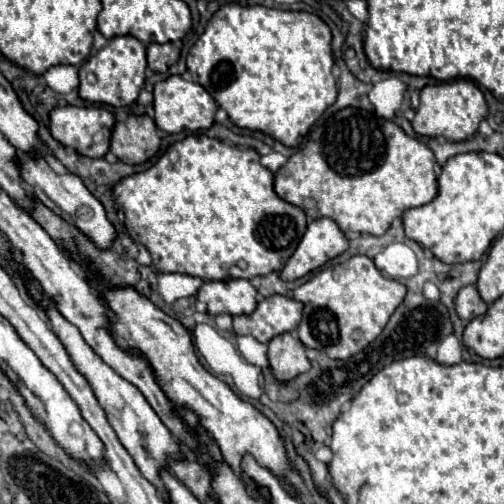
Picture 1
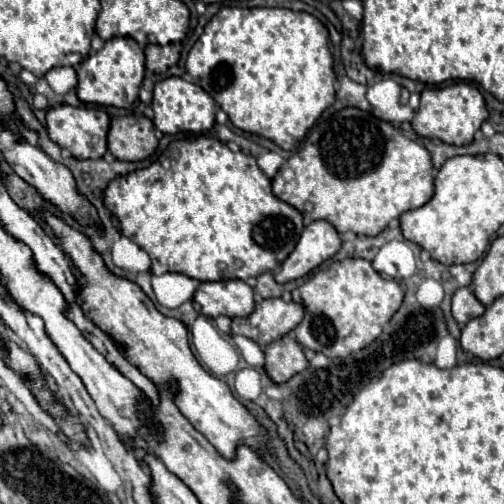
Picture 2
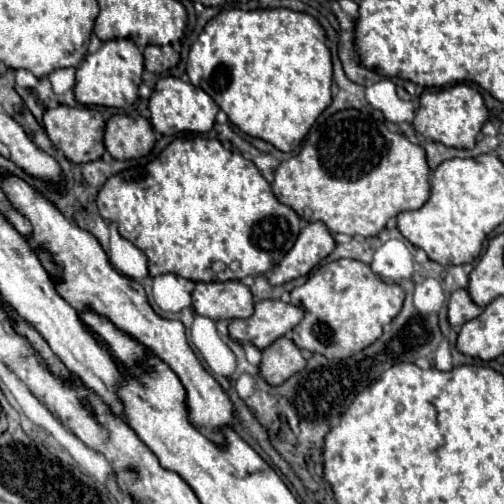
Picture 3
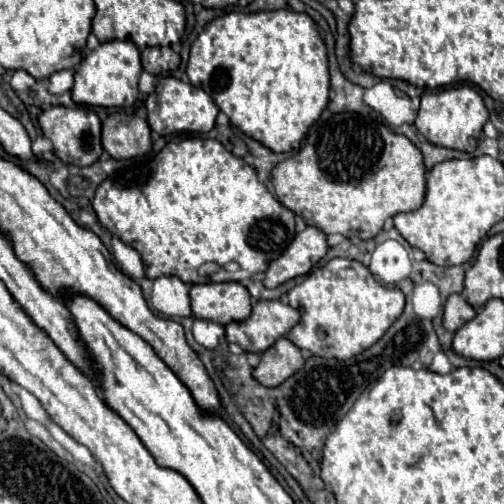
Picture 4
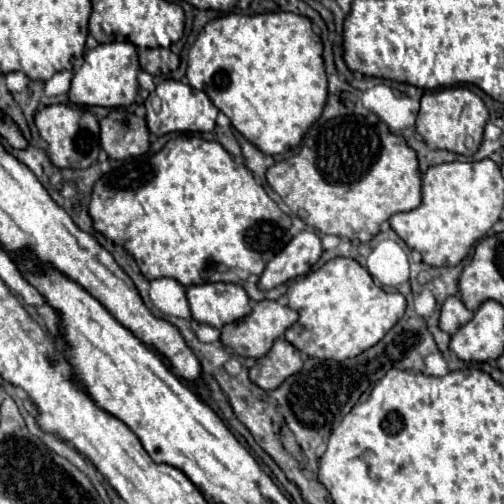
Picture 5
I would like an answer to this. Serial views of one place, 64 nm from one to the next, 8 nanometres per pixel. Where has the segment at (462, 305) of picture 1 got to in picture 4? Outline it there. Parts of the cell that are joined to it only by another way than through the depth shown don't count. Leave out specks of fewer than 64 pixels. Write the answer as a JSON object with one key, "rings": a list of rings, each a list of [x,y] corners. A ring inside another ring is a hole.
{"rings":[[[452,294],[444,304],[442,324],[448,332],[456,332],[460,326],[464,326],[474,316],[476,316],[476,310],[460,294]]]}

